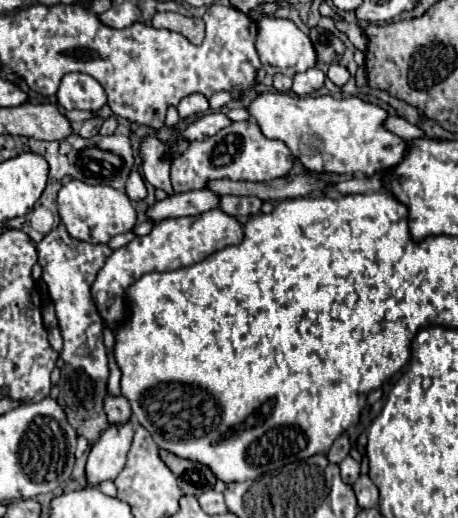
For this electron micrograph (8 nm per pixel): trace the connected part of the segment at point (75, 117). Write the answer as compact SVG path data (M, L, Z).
M72 110L72 112L66 112L66 116L68 116L68 120L72 122L72 126L78 130L82 122L86 122L86 120L94 118L96 114L92 114L92 112L82 112L82 110Z

